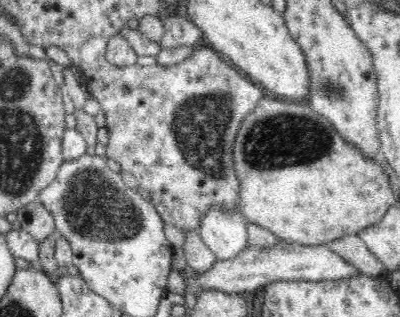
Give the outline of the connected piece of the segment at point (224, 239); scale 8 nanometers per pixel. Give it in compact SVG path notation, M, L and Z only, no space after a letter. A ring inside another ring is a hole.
M222 209L209 210L201 219L199 235L217 261L227 261L249 247L244 217Z

